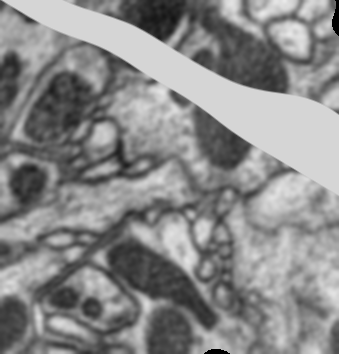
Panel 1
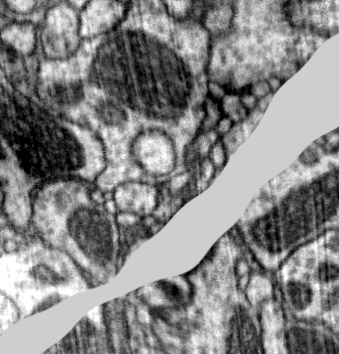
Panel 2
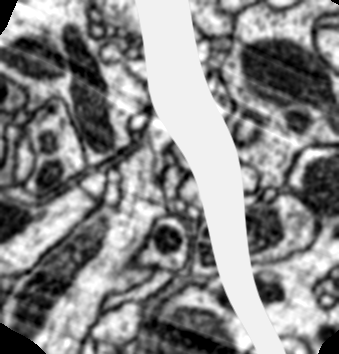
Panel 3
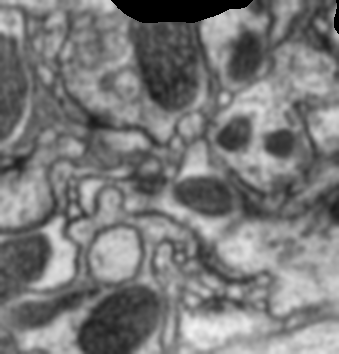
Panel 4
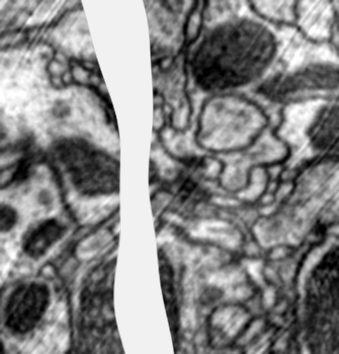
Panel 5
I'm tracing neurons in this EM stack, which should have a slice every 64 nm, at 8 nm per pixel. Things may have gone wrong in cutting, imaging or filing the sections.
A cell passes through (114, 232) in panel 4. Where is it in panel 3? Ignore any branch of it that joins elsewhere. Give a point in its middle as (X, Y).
(247, 129)

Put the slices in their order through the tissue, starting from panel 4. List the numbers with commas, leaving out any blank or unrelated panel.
4, 5, 2, 3, 1

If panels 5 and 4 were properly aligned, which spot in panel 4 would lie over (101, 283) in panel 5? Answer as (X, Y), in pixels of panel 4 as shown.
(178, 91)

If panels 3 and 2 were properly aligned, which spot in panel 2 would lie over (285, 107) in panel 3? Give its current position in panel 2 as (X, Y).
(131, 109)

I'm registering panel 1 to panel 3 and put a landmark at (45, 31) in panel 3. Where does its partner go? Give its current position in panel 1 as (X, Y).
(199, 343)

